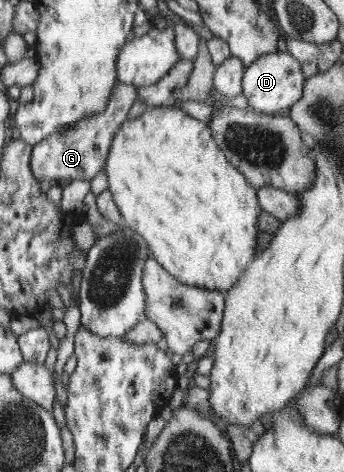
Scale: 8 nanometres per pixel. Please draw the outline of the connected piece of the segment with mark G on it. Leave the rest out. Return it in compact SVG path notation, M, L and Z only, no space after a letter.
M119 83L113 90L113 96L109 98L105 112L86 117L86 121L74 125L74 128L53 133L47 140L35 145L34 155L31 156L35 177L39 181L49 179L51 183L65 183L74 179L90 180L97 176L110 155L115 134L127 121L127 115L138 98L137 87Z

